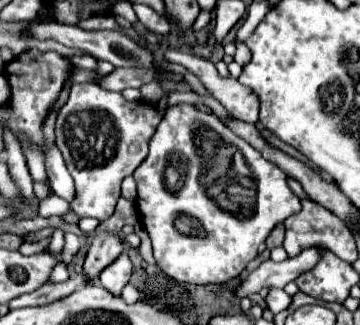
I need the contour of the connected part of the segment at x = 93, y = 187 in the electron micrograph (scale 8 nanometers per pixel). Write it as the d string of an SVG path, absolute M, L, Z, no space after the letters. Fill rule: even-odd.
M94 83L72 87L72 107L62 107L56 119L56 147L76 183L76 199L70 205L80 217L104 221L114 213L120 183L146 159L150 137L162 113L146 101L126 101L122 93L106 91Z

